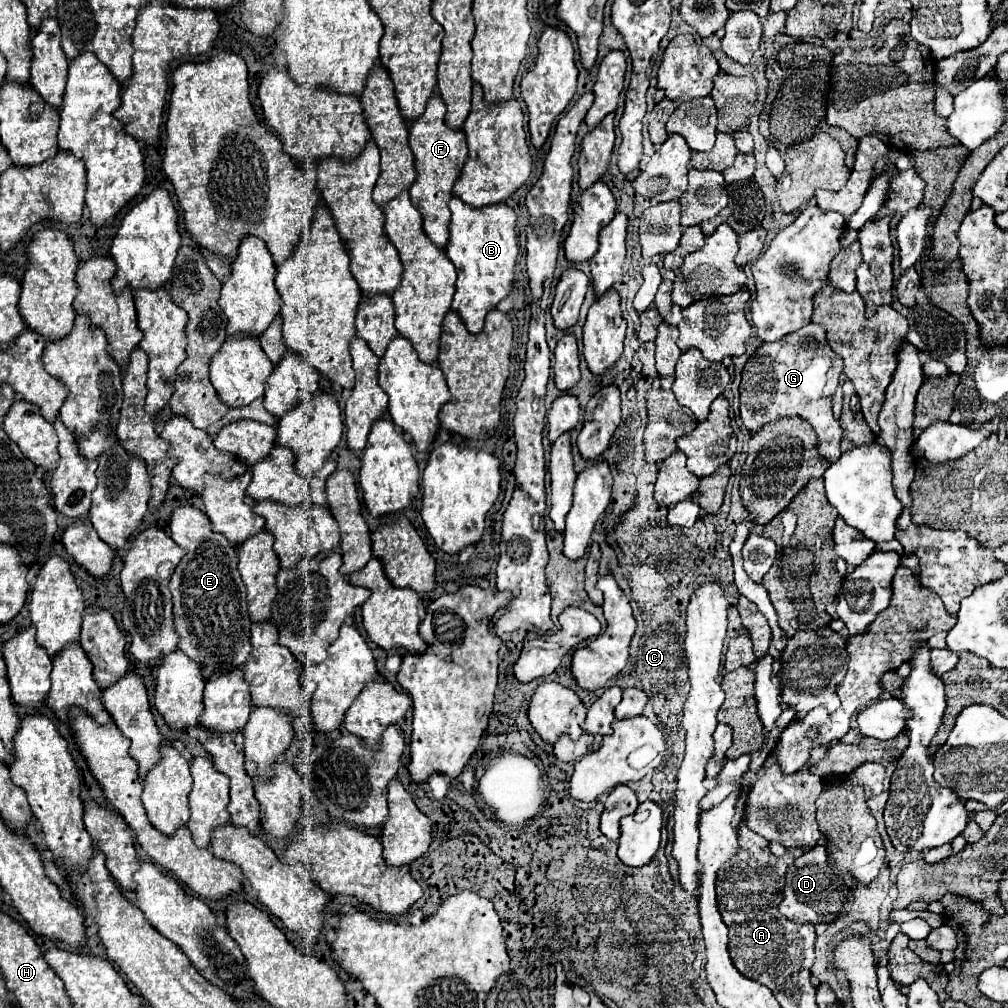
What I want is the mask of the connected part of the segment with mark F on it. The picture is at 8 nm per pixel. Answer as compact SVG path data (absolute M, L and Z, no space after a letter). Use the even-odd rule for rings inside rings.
M432 94L426 110L410 124L410 148L414 152L414 166L416 166L416 180L410 186L410 200L418 208L424 218L424 232L438 248L444 248L448 242L448 226L450 226L450 210L448 200L452 194L452 186L460 176L462 164L468 158L466 136L462 130L454 130L444 120L446 104L438 94Z

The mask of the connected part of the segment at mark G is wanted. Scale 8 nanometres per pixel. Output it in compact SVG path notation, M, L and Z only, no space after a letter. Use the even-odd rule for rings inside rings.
M808 324L778 342L764 342L746 362L740 382L740 418L750 432L784 416L802 416L818 432L818 450L830 462L840 458L842 428L832 416L832 394L842 374L842 358L828 346L826 330Z

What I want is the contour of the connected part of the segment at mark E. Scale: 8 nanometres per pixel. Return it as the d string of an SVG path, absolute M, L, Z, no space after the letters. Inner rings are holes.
M180 504L172 512L168 528L170 528L172 540L186 552L170 578L170 592L174 600L174 628L176 628L176 634L180 636L178 648L188 658L204 664L204 670L202 670L204 678L208 678L208 674L216 670L226 668L218 664L236 664L242 668L252 646L250 646L250 618L246 612L246 586L238 572L238 556L234 546L228 542L228 538L224 538L222 534L216 534L210 526L208 516L202 510L194 508L192 504Z

